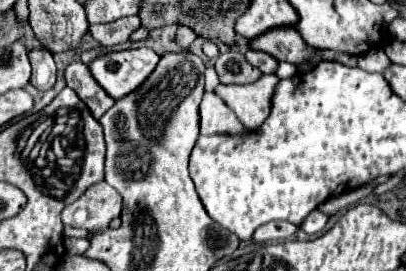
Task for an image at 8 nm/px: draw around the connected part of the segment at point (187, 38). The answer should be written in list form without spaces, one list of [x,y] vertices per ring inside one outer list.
[[[177,27],[177,43],[181,45],[181,49],[189,49],[189,45],[195,41],[195,31],[191,31],[189,27]]]

